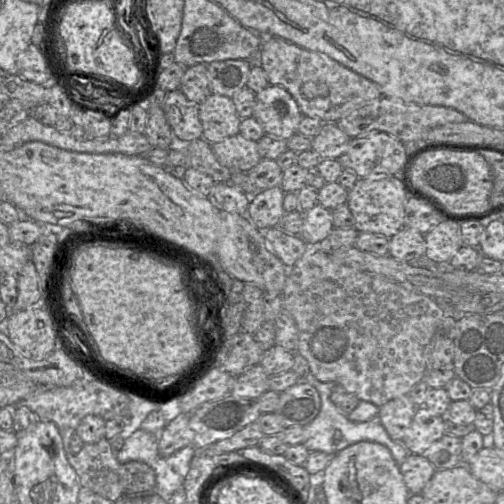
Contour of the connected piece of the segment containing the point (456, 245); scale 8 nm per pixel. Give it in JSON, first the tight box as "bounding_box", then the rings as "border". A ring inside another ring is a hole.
{"bounding_box":[424,221,464,265],"border":[[[442,221],[424,237],[426,243],[424,260],[434,265],[447,265],[464,245],[460,224],[453,221]]]}

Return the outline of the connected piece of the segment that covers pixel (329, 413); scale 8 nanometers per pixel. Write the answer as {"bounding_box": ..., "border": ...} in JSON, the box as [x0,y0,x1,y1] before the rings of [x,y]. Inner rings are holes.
{"bounding_box":[302,378,409,465],"border":[[[315,378],[303,379],[313,386],[321,398],[321,409],[318,416],[307,425],[304,431],[304,443],[302,444],[309,452],[320,451],[328,455],[335,455],[346,447],[359,442],[378,443],[389,449],[393,459],[401,465],[407,458],[409,452],[401,442],[392,440],[381,422],[378,419],[371,419],[366,422],[352,422],[342,414],[338,407],[330,400],[332,387],[337,383],[323,383]]]}

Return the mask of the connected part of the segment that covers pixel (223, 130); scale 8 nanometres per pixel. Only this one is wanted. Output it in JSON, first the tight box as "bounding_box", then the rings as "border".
{"bounding_box":[198,94,241,144],"border":[[[211,94],[198,105],[203,135],[210,144],[239,134],[241,118],[231,97]]]}

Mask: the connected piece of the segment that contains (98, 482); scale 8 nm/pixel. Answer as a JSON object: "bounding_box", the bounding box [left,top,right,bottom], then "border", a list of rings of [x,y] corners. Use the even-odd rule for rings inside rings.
{"bounding_box":[66,438,156,502],"border":[[[103,438],[97,443],[85,444],[78,453],[66,453],[69,464],[76,471],[82,488],[116,502],[121,498],[142,497],[155,491],[156,475],[154,470],[146,463],[130,461],[120,463],[109,443]]]}

